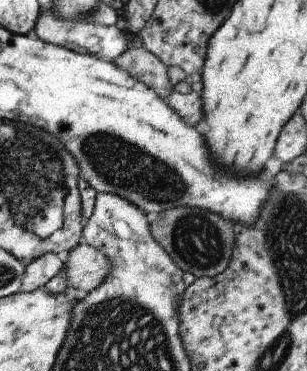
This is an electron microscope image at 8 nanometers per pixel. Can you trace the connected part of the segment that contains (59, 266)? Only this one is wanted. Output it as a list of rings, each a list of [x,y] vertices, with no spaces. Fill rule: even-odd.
[[[48,252],[40,258],[34,259],[24,270],[24,281],[21,292],[32,292],[54,278],[64,269],[65,258],[59,253]]]

